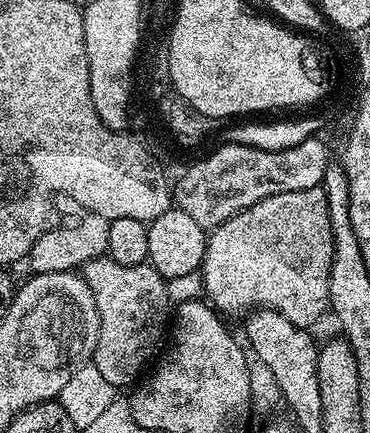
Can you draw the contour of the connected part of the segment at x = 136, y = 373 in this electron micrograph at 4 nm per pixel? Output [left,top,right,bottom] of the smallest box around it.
[82,256,170,388]

